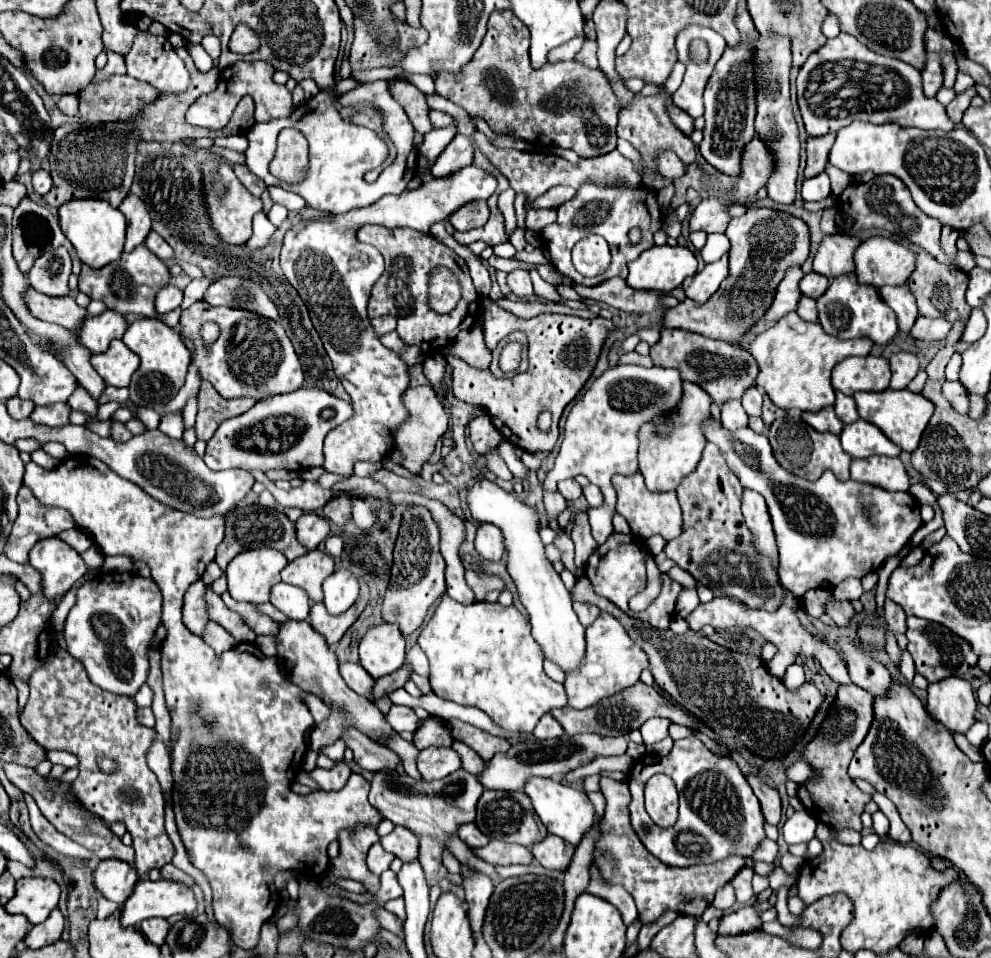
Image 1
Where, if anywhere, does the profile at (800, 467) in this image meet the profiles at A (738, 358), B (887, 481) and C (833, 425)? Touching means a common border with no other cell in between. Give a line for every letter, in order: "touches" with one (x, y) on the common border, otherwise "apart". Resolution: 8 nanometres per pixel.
A: apart
B: touches (849, 468)
C: touches (817, 429)

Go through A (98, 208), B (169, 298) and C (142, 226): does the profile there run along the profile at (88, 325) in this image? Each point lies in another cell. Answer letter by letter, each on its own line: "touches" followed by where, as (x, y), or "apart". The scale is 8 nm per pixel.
A: apart
B: apart
C: apart

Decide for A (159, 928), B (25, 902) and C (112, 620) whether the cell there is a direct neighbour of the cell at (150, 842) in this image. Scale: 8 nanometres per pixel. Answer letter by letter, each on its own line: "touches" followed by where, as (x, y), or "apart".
A: apart
B: apart
C: touches (92, 681)

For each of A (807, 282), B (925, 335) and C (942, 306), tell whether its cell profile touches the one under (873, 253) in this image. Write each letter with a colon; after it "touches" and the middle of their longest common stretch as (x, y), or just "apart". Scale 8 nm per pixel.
A: apart
B: apart
C: touches (913, 269)

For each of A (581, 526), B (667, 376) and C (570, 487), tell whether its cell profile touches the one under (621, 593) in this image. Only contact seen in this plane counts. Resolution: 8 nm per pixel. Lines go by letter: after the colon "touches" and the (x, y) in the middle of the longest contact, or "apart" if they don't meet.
A: touches (588, 556)
B: touches (607, 538)
C: apart

